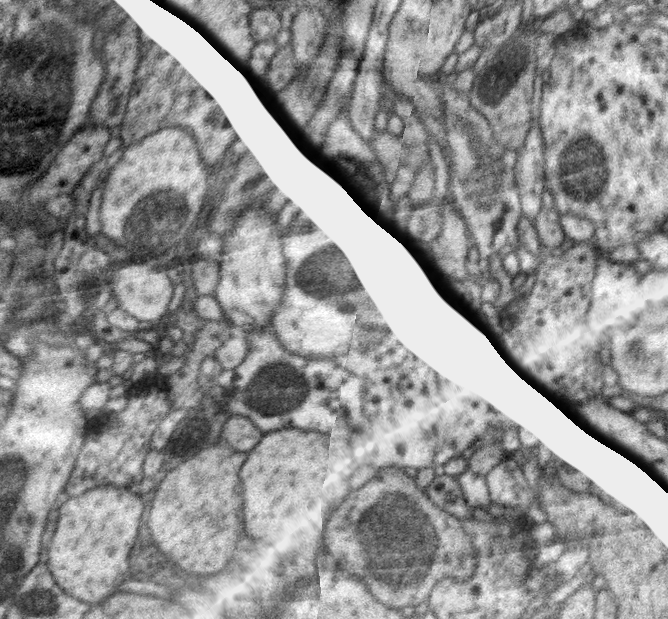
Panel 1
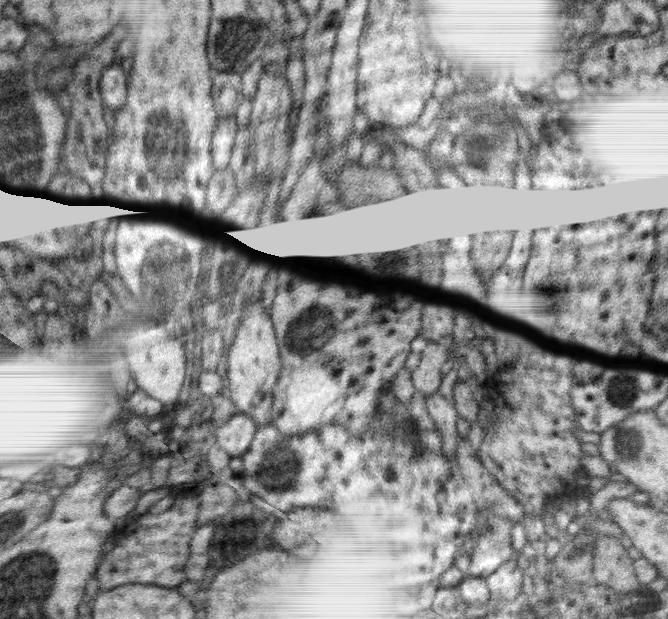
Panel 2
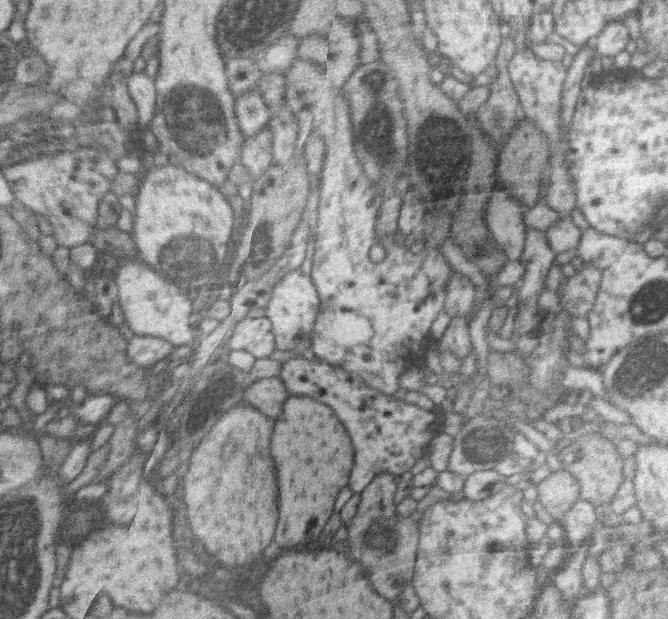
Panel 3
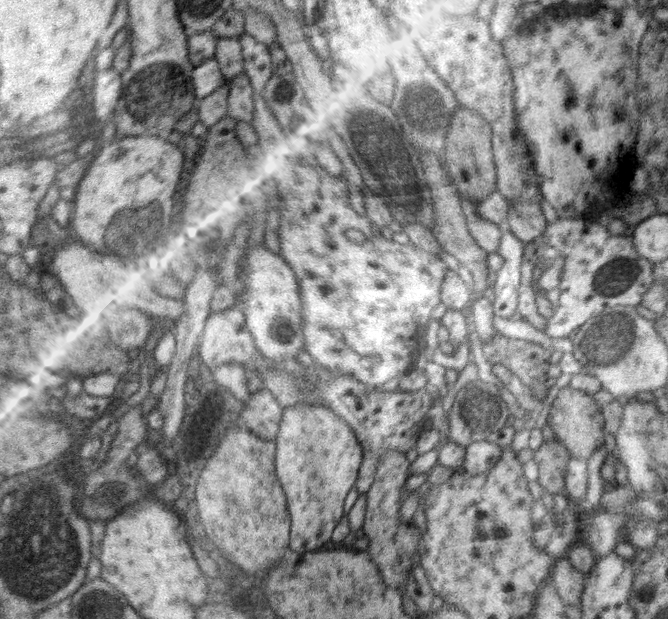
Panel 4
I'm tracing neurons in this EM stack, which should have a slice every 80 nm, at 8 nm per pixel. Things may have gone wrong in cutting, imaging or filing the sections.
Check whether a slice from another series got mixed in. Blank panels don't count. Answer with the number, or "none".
none

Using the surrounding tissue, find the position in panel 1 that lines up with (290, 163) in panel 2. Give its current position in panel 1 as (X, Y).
(327, 94)

